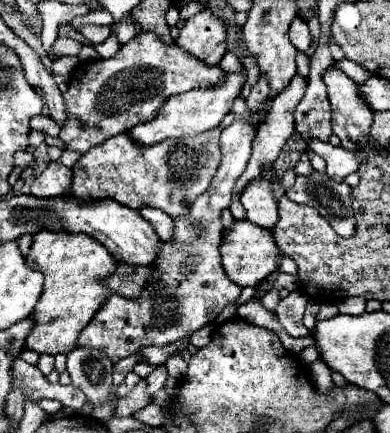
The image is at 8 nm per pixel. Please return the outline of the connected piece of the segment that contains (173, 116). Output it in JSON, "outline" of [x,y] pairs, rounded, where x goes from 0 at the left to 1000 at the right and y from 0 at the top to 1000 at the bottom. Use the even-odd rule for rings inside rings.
{"outline":[[[585,169],[574,196],[554,196],[544,206],[503,206],[503,210],[477,210],[467,219],[446,219],[436,224],[415,252],[405,256],[405,266],[390,279],[344,289],[328,312],[338,316],[338,326],[354,339],[385,339],[400,335],[421,321],[462,321],[462,316],[497,316],[513,312],[544,293],[554,293],[579,261],[590,261],[595,252],[595,233],[605,229],[605,219],[621,210],[631,173],[626,169]]]}

